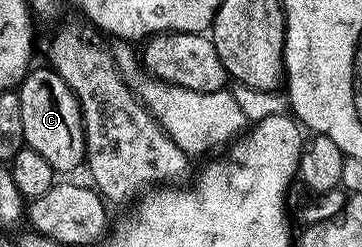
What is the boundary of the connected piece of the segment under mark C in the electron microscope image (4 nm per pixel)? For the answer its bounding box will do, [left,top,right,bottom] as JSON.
[16,68,86,175]

